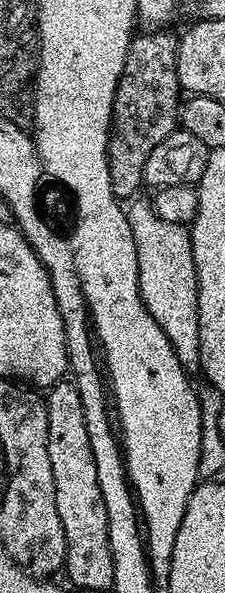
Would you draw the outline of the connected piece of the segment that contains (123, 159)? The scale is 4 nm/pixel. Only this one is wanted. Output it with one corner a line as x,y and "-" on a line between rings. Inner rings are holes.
169,31
138,32
129,44
123,75
113,100
113,123
109,135
109,170
118,198
132,198
145,179
147,158
167,135
179,128
183,90
177,70
177,42

